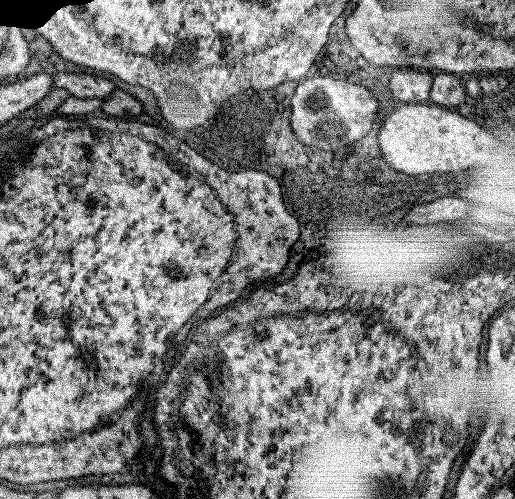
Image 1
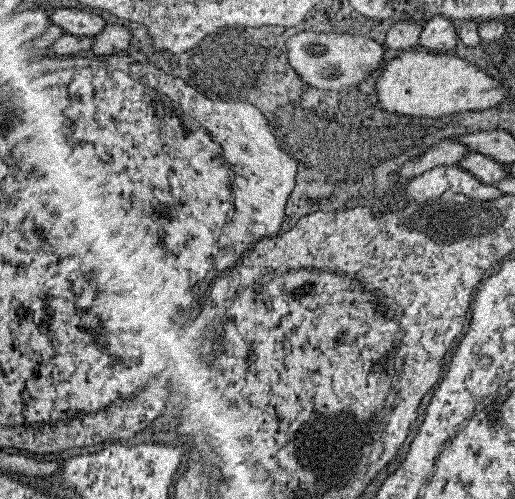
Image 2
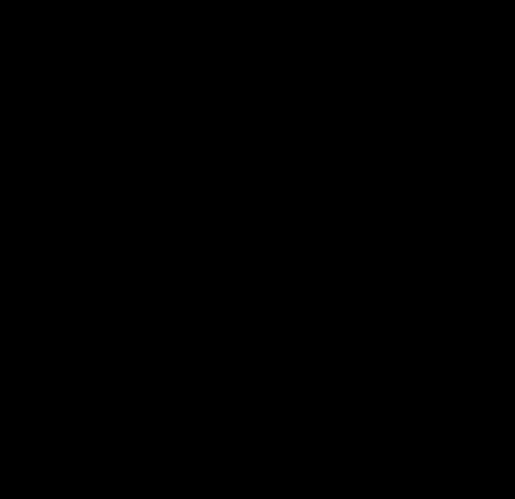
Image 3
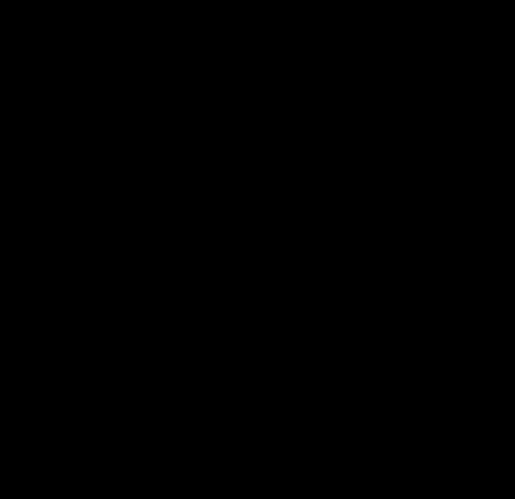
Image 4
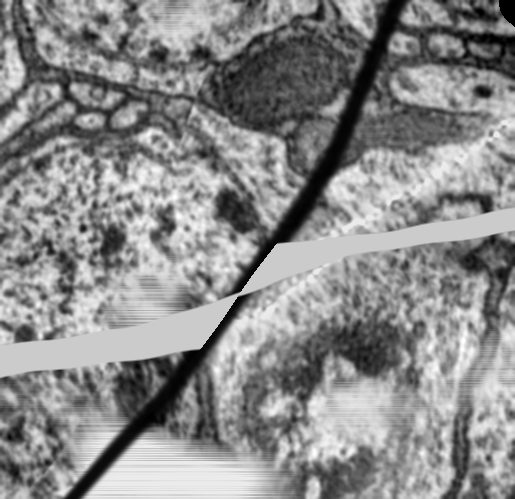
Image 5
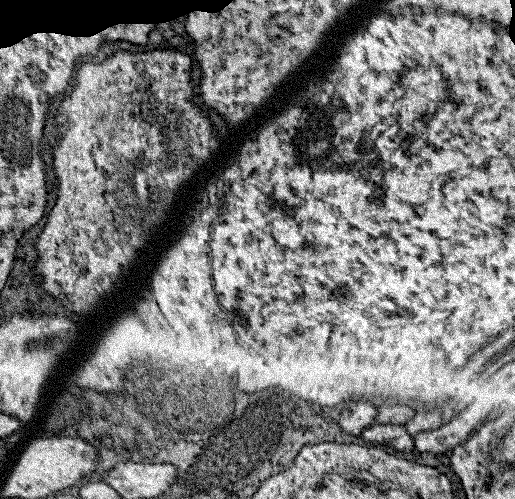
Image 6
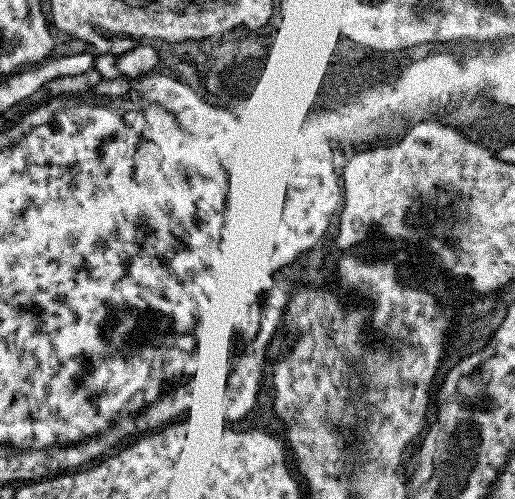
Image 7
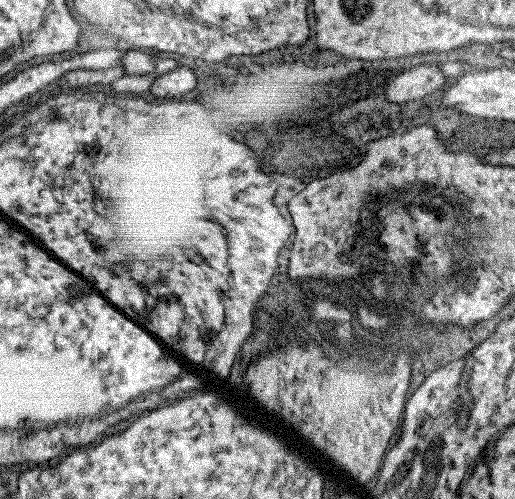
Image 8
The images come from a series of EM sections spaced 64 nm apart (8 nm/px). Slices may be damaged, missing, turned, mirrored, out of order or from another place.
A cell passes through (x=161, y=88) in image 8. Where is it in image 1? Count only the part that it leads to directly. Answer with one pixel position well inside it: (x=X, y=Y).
(x=121, y=104)

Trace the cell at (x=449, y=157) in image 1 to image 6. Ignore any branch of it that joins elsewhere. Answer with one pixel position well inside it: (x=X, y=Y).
(x=33, y=469)

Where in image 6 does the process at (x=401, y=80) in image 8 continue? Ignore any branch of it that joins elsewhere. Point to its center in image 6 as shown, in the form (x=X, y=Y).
(x=141, y=480)

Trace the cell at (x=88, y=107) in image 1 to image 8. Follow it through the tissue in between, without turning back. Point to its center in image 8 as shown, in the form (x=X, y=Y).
(x=139, y=85)

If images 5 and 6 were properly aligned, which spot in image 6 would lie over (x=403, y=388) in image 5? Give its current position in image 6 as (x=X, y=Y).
(x=96, y=205)

